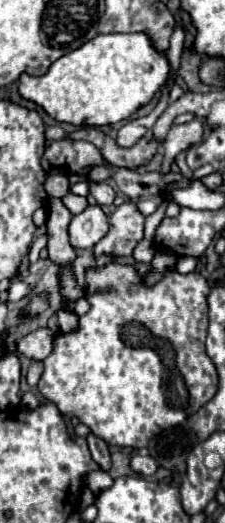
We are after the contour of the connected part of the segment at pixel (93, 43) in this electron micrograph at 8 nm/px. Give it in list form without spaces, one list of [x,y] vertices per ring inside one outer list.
[[[99,34],[55,60],[43,76],[23,74],[19,78],[19,94],[41,106],[57,122],[107,126],[127,120],[141,106],[149,104],[167,76],[167,58],[151,46],[147,34]]]

